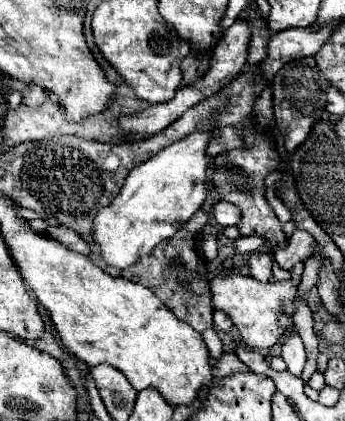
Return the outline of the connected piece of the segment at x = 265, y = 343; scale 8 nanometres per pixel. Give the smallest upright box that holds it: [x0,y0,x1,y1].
[209,275,297,349]

